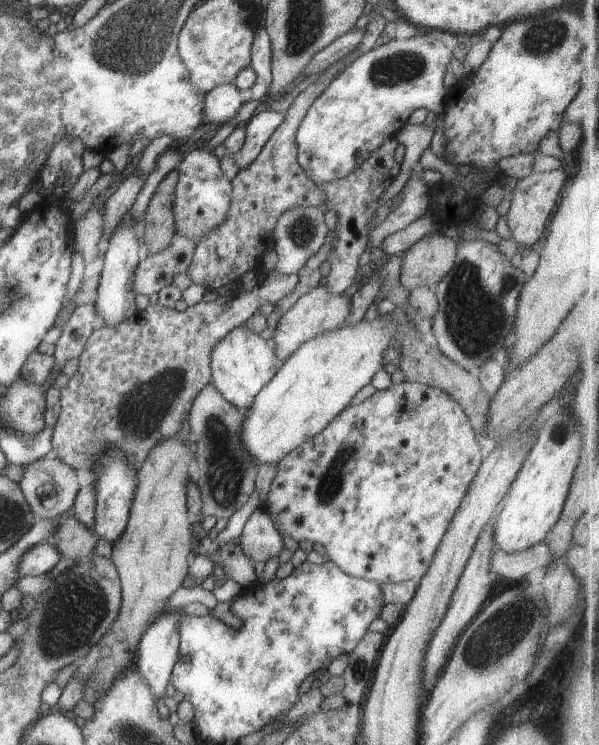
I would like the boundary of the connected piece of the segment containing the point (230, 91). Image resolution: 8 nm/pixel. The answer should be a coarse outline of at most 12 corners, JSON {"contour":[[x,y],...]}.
{"contour":[[233,82],[205,94],[205,118],[218,127],[244,103]]}

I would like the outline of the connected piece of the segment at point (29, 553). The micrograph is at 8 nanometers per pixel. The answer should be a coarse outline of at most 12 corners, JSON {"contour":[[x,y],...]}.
{"contour":[[48,540],[29,548],[19,579],[50,573],[60,555]]}

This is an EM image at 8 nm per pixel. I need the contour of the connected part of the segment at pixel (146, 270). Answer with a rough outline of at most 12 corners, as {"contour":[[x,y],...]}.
{"contour":[[175,232],[144,255],[132,290],[156,295],[186,273],[196,243]]}

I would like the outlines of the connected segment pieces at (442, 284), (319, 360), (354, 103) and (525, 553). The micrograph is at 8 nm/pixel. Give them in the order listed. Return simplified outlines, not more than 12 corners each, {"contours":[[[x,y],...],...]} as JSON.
{"contours":[[[466,241],[434,288],[440,352],[476,375],[502,356],[526,275]],[[386,316],[291,354],[241,424],[277,465],[384,366]],[[427,35],[354,59],[296,131],[317,185],[444,114],[452,51]],[[544,541],[513,553],[495,548],[492,575],[524,583],[552,557]]]}

